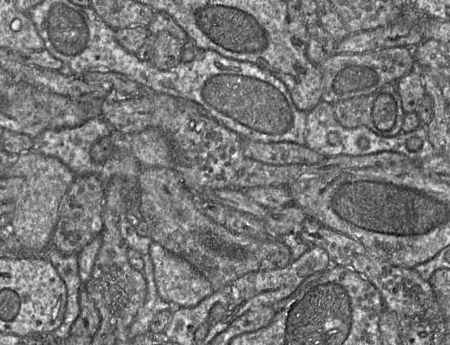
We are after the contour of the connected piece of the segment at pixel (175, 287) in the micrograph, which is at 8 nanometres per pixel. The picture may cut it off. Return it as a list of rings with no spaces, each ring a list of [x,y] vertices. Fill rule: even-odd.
[[[154,241],[149,251],[158,293],[172,307],[194,307],[214,292],[211,283],[187,260]]]

